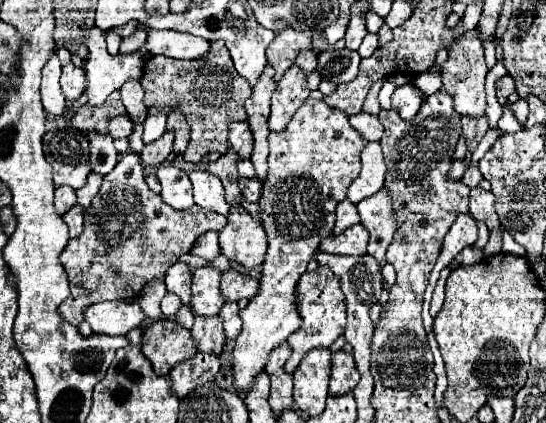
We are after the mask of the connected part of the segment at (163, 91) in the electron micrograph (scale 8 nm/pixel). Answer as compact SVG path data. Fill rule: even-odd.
M213 42L211 44L211 52L201 58L201 60L175 60L175 58L167 58L167 56L151 56L145 60L145 66L143 66L143 78L141 78L141 84L145 88L145 106L147 108L157 108L161 112L171 112L171 110L181 110L191 126L191 140L187 144L187 150L183 154L185 162L191 162L191 164L201 164L201 158L205 154L211 154L211 152L219 152L219 154L225 154L229 150L229 142L227 142L227 128L231 122L239 120L247 120L247 114L245 114L245 98L249 98L249 92L251 92L251 86L245 78L241 78L233 66L233 60L231 60L231 54L229 50L225 48L223 42Z

